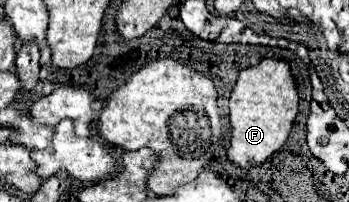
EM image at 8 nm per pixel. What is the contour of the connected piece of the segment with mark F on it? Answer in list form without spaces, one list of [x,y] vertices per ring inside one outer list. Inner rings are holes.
[[[262,60],[258,66],[240,72],[230,94],[230,128],[232,138],[228,146],[228,160],[234,166],[260,166],[268,156],[282,148],[292,122],[298,112],[298,92],[290,76],[290,66],[282,60]]]

